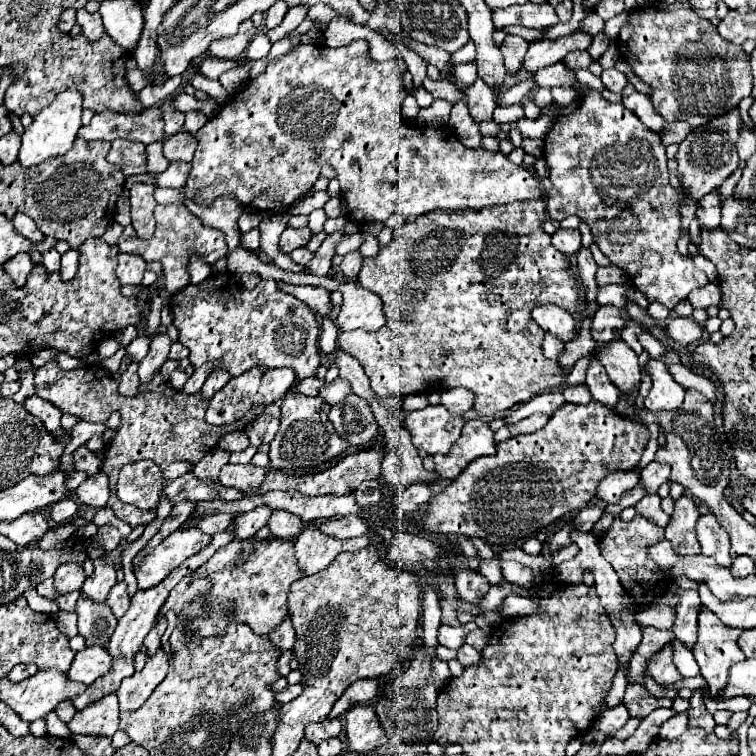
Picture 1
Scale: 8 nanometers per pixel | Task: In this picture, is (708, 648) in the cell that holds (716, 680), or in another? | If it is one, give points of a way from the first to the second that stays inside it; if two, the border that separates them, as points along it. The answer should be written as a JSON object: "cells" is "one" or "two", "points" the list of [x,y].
{"cells":"one","points":[[717,683],[722,678]]}

